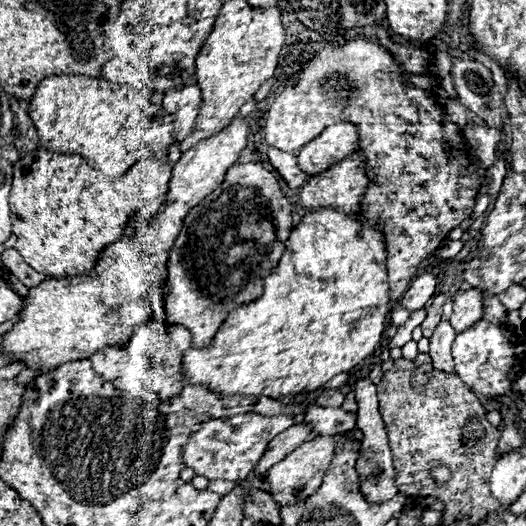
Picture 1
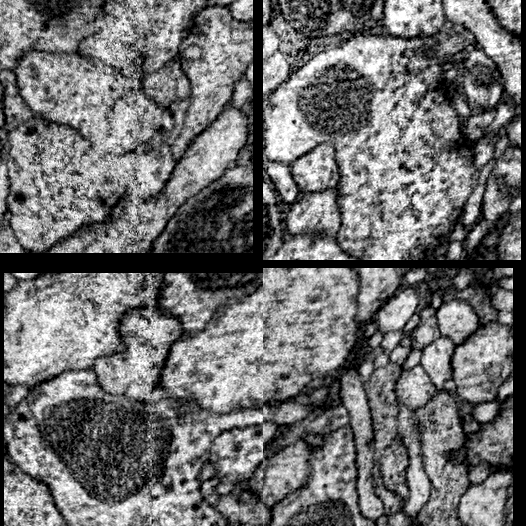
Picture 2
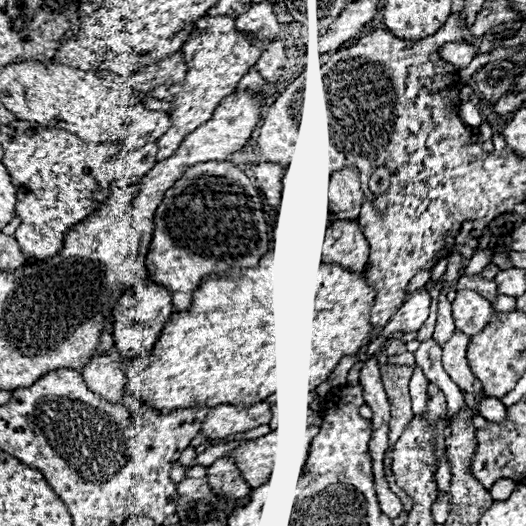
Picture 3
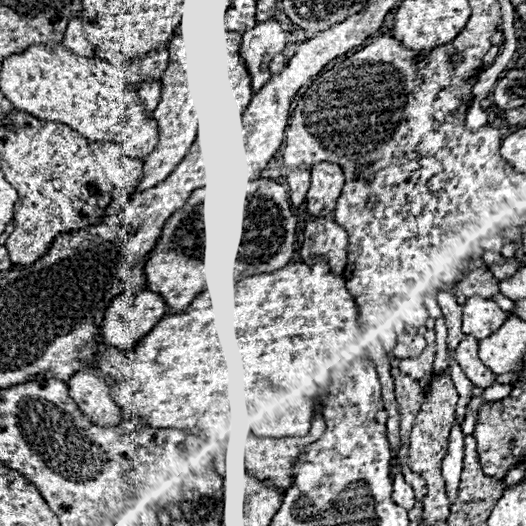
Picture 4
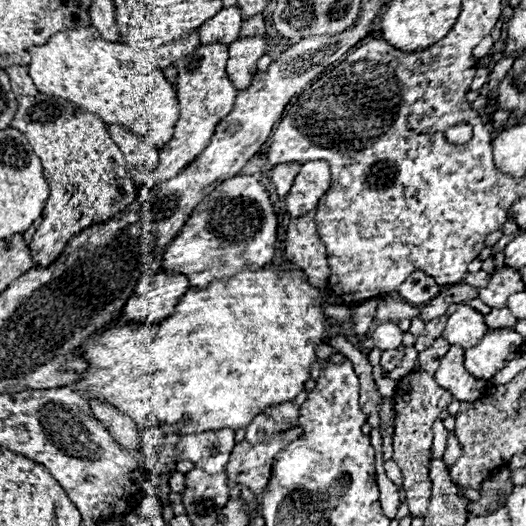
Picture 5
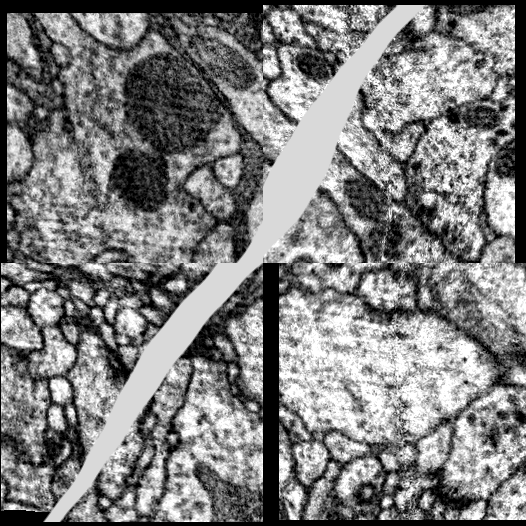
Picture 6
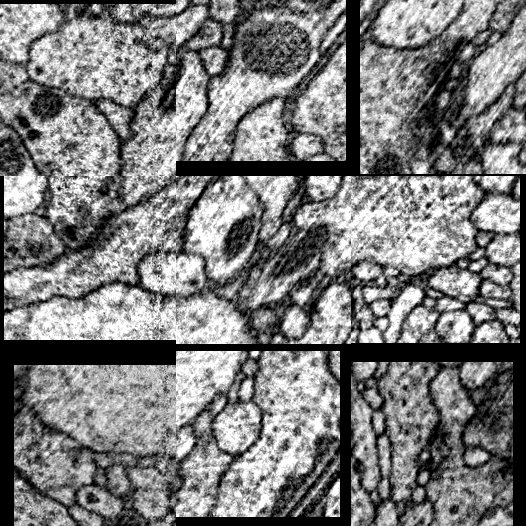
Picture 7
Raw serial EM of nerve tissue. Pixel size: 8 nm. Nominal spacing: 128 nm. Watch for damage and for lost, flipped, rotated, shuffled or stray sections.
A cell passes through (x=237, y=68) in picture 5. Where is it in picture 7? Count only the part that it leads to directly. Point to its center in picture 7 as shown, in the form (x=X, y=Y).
(x=214, y=60)

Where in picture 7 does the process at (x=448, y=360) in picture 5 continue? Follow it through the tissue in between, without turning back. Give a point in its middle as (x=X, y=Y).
(x=462, y=494)

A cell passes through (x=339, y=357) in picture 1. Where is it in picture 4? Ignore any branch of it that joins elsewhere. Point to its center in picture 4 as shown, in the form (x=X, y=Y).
(x=258, y=346)

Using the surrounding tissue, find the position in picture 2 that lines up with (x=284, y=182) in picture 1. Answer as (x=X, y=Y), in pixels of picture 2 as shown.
(x=280, y=195)

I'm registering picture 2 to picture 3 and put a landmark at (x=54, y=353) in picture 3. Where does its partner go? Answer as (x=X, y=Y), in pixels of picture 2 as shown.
(x=66, y=357)

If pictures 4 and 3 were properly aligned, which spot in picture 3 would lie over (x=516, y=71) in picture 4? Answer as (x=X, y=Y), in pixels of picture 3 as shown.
(x=499, y=63)

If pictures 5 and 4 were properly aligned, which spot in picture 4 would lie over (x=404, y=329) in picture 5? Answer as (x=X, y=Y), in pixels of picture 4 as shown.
(x=422, y=315)

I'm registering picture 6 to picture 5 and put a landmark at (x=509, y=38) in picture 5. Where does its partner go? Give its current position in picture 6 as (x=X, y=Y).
(x=21, y=32)

